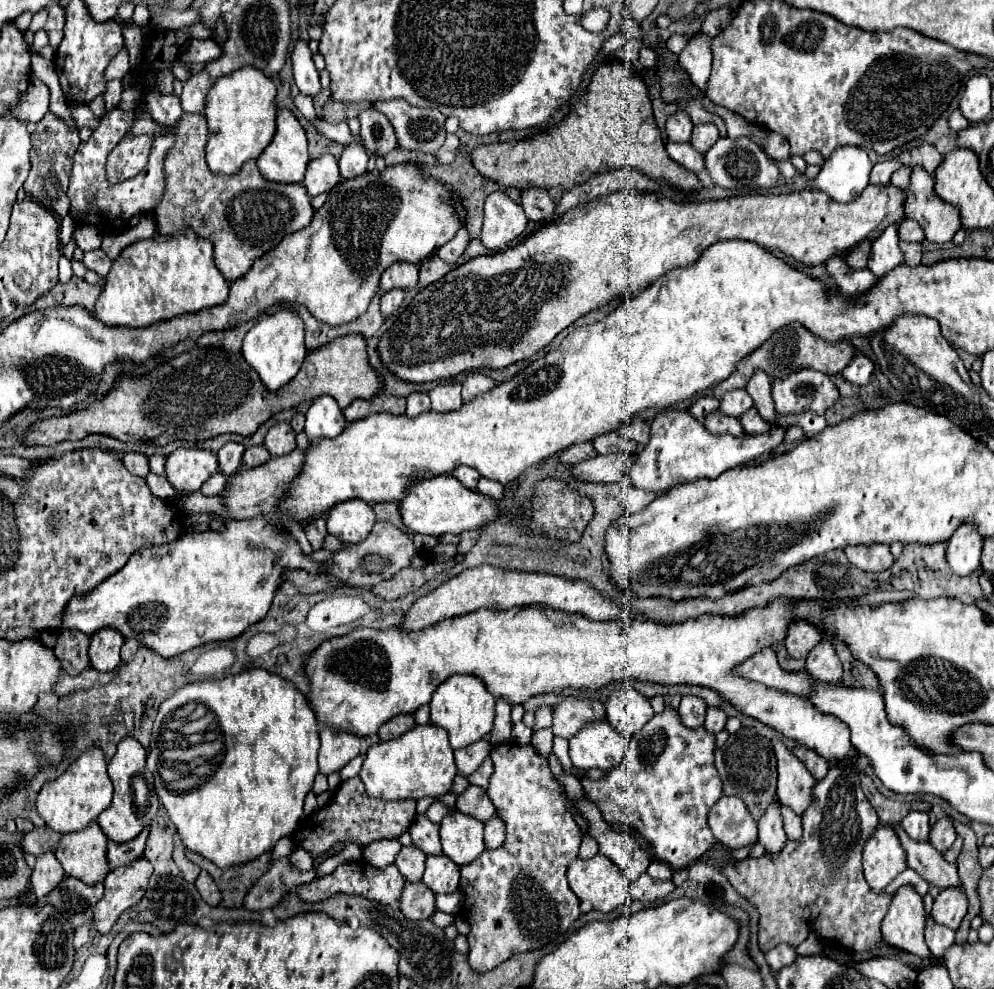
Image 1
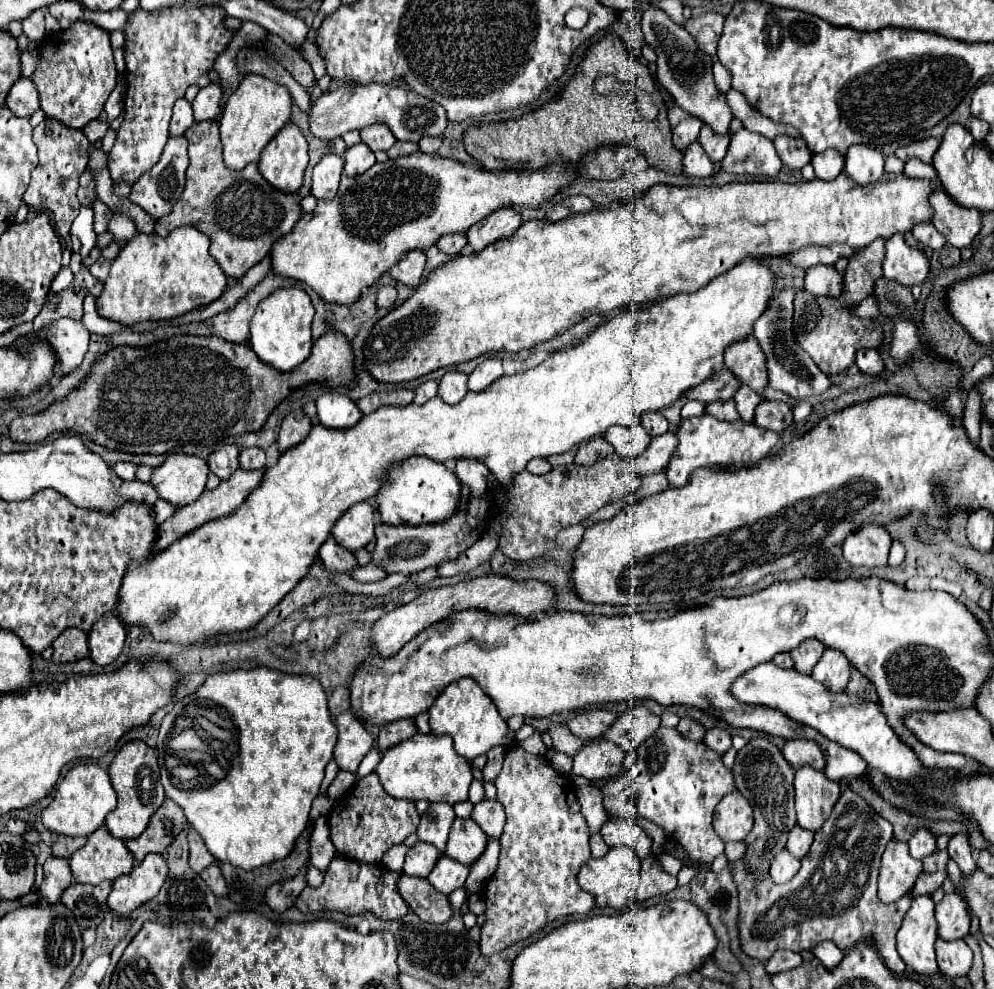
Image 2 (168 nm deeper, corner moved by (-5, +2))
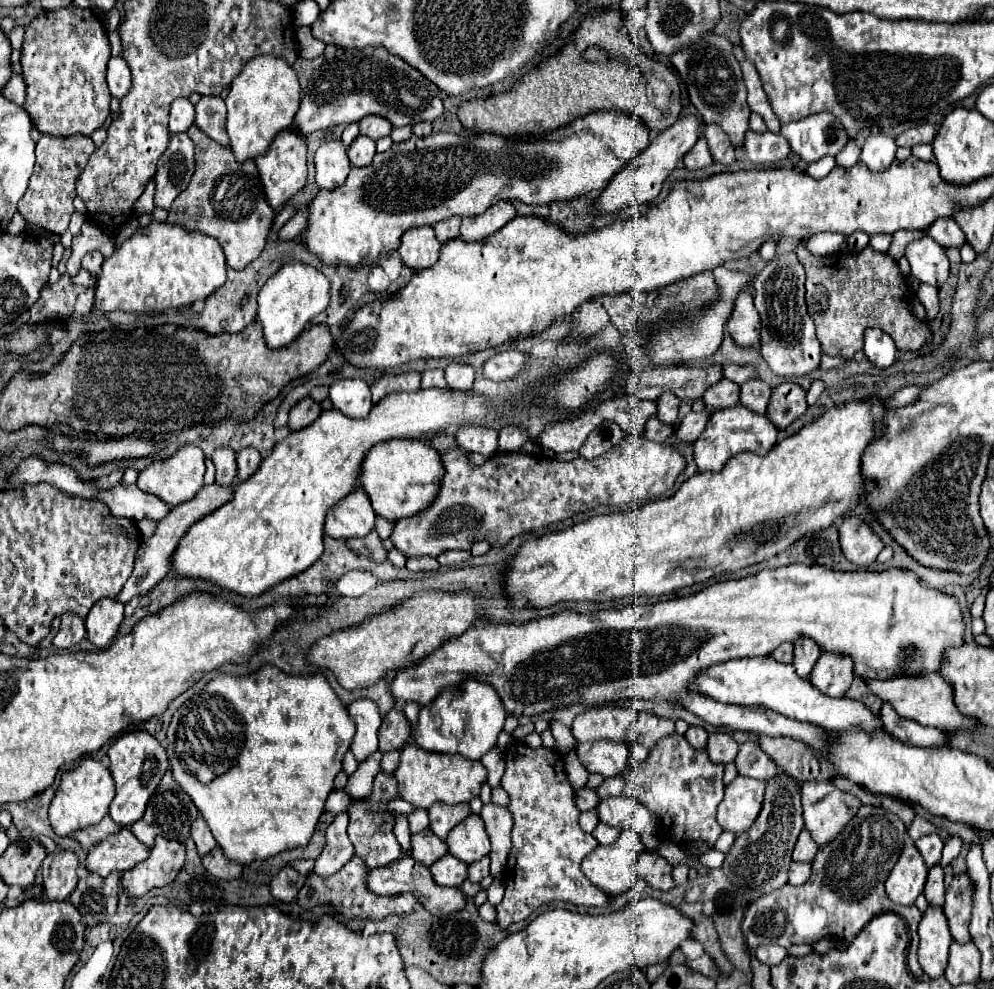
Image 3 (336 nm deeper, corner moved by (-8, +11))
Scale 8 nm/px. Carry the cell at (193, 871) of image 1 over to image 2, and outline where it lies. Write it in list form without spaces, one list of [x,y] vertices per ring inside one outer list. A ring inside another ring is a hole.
[[[193,828],[189,830],[187,840],[189,840],[189,852],[191,852],[191,854],[189,854],[189,864],[193,866],[193,870],[195,870],[197,874],[201,874],[215,858],[209,854],[203,838],[201,838]]]

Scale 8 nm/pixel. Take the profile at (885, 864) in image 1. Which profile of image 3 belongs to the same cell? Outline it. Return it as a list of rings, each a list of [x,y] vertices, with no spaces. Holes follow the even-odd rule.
[[[906,841],[892,873],[886,879],[886,893],[890,901],[898,905],[914,905],[918,893],[924,889],[928,871],[924,871],[924,859],[920,857],[914,841]]]

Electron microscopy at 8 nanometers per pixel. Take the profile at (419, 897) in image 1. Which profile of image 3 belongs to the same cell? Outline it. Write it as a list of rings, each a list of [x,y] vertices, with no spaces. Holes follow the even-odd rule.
[[[402,857],[398,861],[394,861],[392,865],[386,865],[382,869],[374,869],[368,873],[368,889],[378,893],[378,895],[394,895],[394,893],[412,893],[422,905],[424,909],[428,909],[432,915],[450,915],[458,909],[464,907],[466,903],[466,897],[462,895],[460,889],[456,887],[442,887],[442,885],[436,885],[428,867],[424,867],[422,863],[414,861],[412,857]]]

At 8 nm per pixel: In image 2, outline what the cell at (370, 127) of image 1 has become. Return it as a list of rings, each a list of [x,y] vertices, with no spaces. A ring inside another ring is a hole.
[[[373,124],[373,126],[365,126],[361,130],[361,140],[373,150],[389,150],[393,144],[395,144],[395,138],[393,134],[389,132],[387,126],[381,126],[381,124]]]

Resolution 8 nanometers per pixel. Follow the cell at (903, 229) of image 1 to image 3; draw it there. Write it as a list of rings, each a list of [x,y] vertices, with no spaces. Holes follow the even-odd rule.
[[[944,217],[940,221],[934,221],[926,233],[942,247],[960,247],[966,239],[964,239],[964,233],[962,229],[950,219],[950,217]]]

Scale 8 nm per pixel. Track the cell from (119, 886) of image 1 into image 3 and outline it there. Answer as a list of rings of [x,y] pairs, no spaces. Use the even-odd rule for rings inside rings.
[[[164,837],[156,839],[150,857],[122,875],[122,887],[130,897],[142,897],[154,887],[164,887],[178,875],[184,865],[184,845]]]

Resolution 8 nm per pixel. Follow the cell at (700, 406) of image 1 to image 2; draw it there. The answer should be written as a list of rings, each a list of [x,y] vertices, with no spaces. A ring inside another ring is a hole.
[[[689,400],[687,402],[687,406],[681,410],[681,416],[683,416],[683,420],[685,418],[693,418],[693,416],[701,416],[705,412],[705,404],[703,402],[697,402],[697,400]]]

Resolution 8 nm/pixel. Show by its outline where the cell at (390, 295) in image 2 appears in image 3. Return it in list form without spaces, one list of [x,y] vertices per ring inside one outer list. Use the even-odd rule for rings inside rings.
[[[376,265],[372,271],[370,271],[370,277],[368,277],[368,287],[372,293],[384,293],[388,291],[392,279],[384,273],[384,269],[380,265]]]

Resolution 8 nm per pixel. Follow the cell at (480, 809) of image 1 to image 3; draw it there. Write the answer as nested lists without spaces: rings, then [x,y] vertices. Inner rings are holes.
[[[486,803],[480,811],[480,817],[486,825],[486,833],[490,837],[492,843],[492,851],[490,851],[490,875],[494,879],[498,879],[504,873],[508,855],[510,855],[510,831],[512,831],[512,813],[508,811],[508,807],[496,805],[496,803]]]

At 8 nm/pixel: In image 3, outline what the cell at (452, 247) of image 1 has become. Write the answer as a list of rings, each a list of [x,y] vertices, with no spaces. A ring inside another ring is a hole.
[[[452,217],[452,219],[446,219],[446,221],[440,221],[434,225],[434,231],[436,231],[436,237],[440,243],[446,243],[450,239],[456,239],[460,237],[460,217]]]

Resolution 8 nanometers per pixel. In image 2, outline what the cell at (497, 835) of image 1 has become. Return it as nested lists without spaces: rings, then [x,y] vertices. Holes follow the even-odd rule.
[[[489,840],[487,850],[483,852],[483,856],[471,866],[471,872],[467,876],[465,882],[465,890],[467,890],[467,898],[471,894],[475,894],[477,890],[483,888],[483,884],[493,876],[495,868],[497,868],[497,858],[499,858],[499,842]]]

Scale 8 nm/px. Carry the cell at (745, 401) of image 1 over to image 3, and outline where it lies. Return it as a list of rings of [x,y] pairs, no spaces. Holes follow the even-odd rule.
[[[746,381],[740,385],[740,403],[754,413],[762,415],[766,411],[772,389],[764,381]]]

